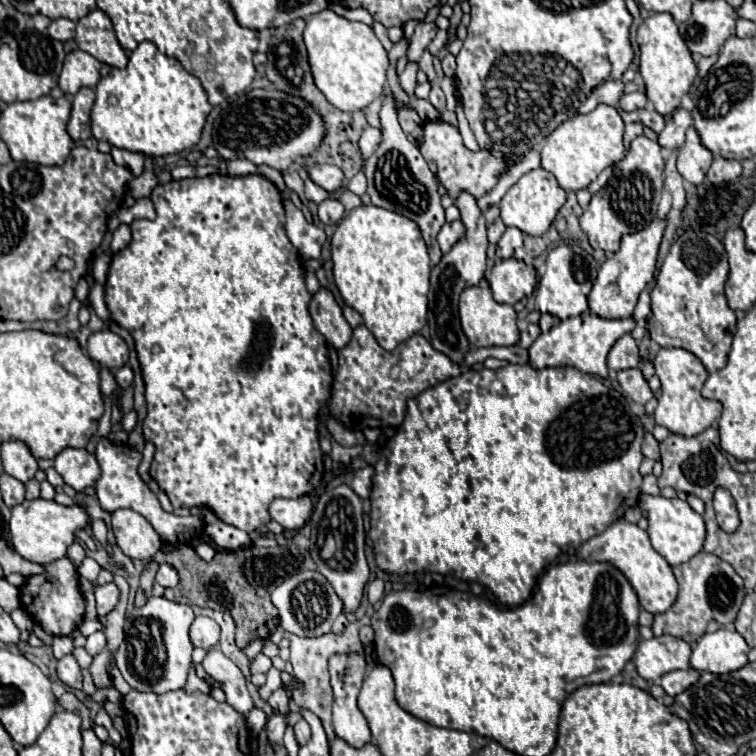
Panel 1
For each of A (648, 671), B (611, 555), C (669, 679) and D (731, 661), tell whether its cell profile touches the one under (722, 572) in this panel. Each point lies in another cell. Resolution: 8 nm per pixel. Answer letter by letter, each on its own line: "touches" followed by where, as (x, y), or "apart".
A: touches (675, 637)
B: touches (676, 593)
C: apart
D: touches (699, 638)

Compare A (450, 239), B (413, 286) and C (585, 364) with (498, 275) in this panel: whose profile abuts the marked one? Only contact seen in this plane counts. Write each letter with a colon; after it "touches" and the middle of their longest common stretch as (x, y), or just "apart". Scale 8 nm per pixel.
A: apart
B: apart
C: apart

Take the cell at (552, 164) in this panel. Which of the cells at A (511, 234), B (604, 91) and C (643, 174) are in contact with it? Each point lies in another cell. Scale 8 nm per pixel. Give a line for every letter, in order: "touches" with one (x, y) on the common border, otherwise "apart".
A: apart
B: touches (595, 108)
C: touches (623, 158)

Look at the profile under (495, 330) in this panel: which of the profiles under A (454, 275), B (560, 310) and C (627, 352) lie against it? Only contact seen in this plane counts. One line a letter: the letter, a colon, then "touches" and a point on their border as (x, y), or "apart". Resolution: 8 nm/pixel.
A: touches (459, 318)
B: apart
C: apart

